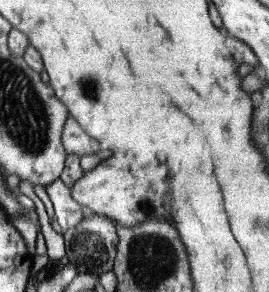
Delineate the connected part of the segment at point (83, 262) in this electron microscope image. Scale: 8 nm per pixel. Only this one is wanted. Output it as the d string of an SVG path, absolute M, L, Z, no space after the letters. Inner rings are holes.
M87 213L80 224L63 232L65 256L78 273L100 275L113 270L119 237L109 217Z

